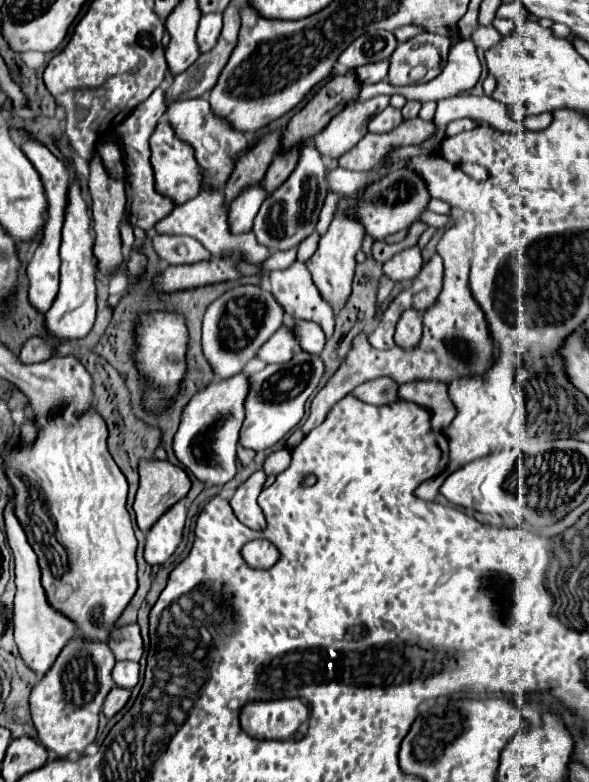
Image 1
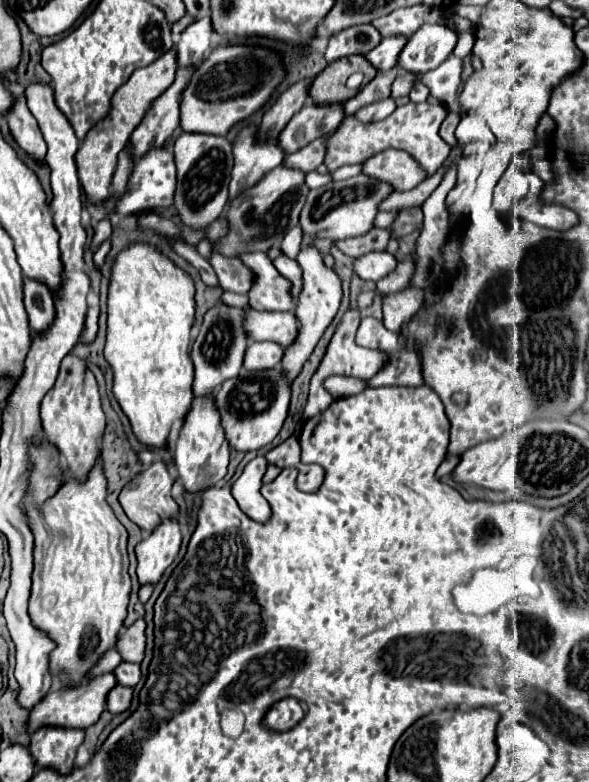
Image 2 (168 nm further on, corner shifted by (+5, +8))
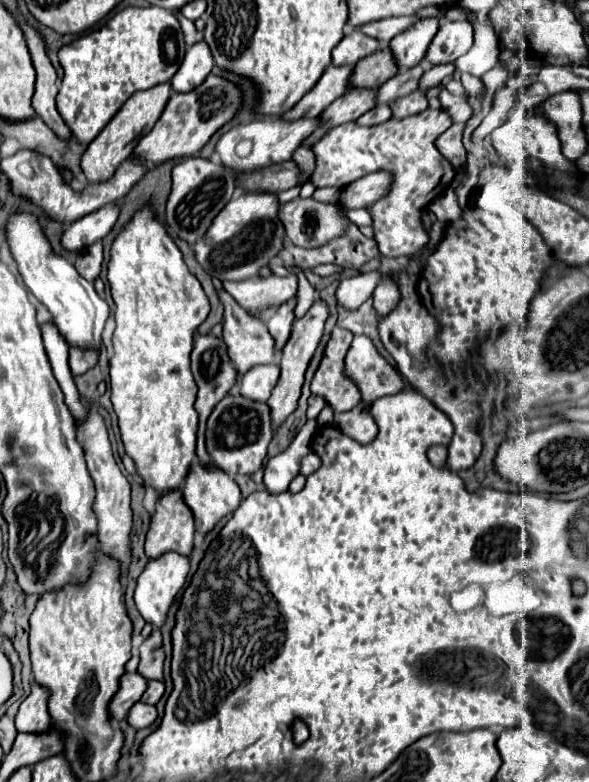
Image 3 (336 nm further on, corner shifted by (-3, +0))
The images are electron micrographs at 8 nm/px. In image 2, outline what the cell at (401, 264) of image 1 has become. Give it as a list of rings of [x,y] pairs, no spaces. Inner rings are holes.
[[[369,252],[355,260],[355,274],[363,280],[381,280],[397,268],[397,258],[389,252]]]

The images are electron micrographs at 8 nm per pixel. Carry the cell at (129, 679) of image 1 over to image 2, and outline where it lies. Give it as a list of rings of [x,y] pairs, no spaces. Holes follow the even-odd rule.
[[[121,662],[113,674],[117,676],[117,682],[123,684],[123,686],[135,686],[141,678],[141,670],[139,670],[139,664],[129,664],[129,662]]]

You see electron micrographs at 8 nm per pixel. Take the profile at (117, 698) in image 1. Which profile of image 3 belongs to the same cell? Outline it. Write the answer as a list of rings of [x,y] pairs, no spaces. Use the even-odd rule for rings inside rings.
[[[139,702],[139,704],[135,704],[135,706],[131,708],[127,720],[129,720],[129,724],[135,726],[137,730],[139,730],[139,728],[147,728],[147,726],[151,726],[151,724],[157,720],[157,708]]]

